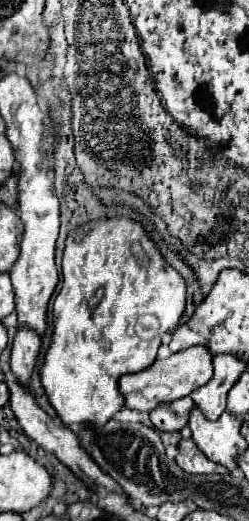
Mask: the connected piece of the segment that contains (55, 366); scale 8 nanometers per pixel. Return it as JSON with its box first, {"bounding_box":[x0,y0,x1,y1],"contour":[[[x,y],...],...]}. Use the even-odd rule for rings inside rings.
{"bounding_box":[42,216,186,426],"contour":[[[126,216],[92,220],[72,230],[62,254],[62,276],[62,290],[54,300],[54,338],[42,366],[42,384],[66,426],[104,424],[122,408],[118,378],[152,366],[162,336],[178,326],[186,306],[186,280],[166,262],[142,224]]]}

